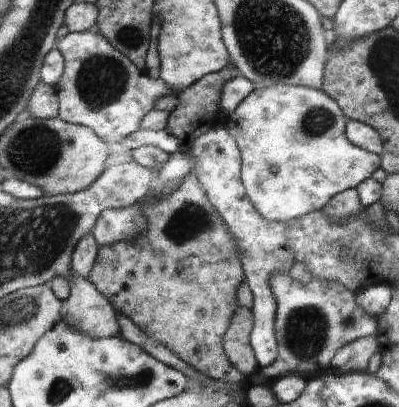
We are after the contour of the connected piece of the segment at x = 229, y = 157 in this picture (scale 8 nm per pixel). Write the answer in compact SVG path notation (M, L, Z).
M218 124L201 134L190 148L184 149L196 164L192 172L209 197L210 204L217 208L229 231L236 238L241 264L244 266L245 281L253 299L251 311L253 327L249 336L254 356L262 367L276 362L278 344L276 338L277 299L273 295L270 277L288 272L295 262L294 252L288 246L285 223L268 220L261 215L249 199L241 181L241 151L234 136L224 125Z

